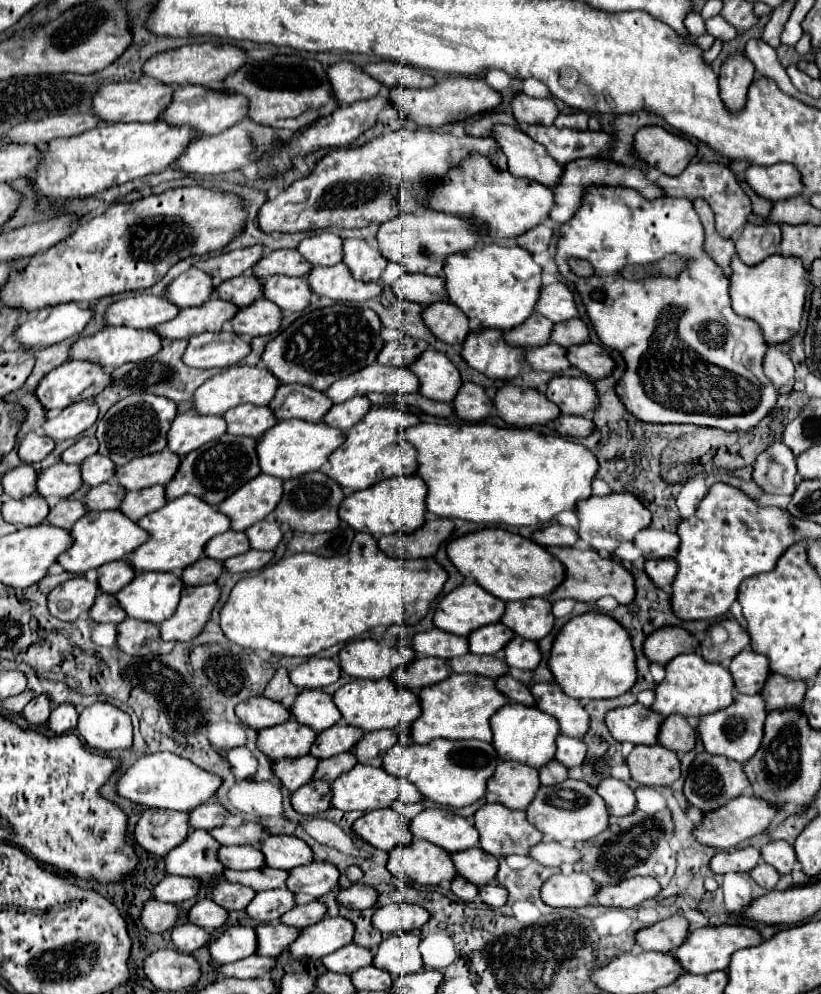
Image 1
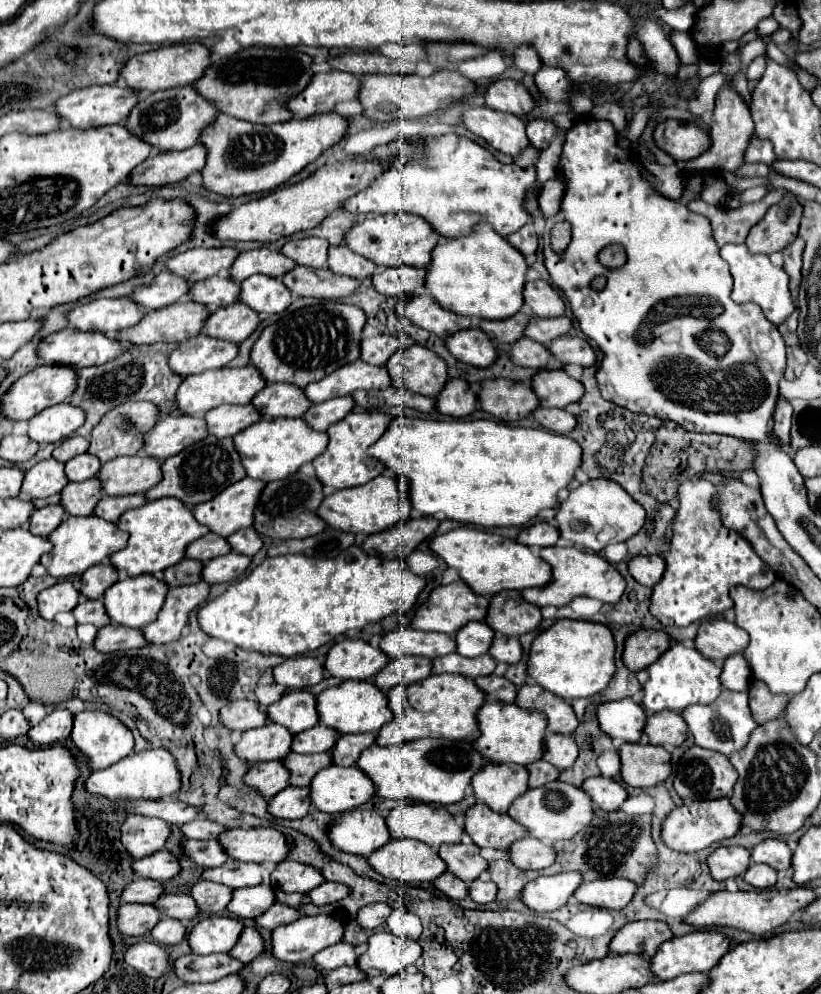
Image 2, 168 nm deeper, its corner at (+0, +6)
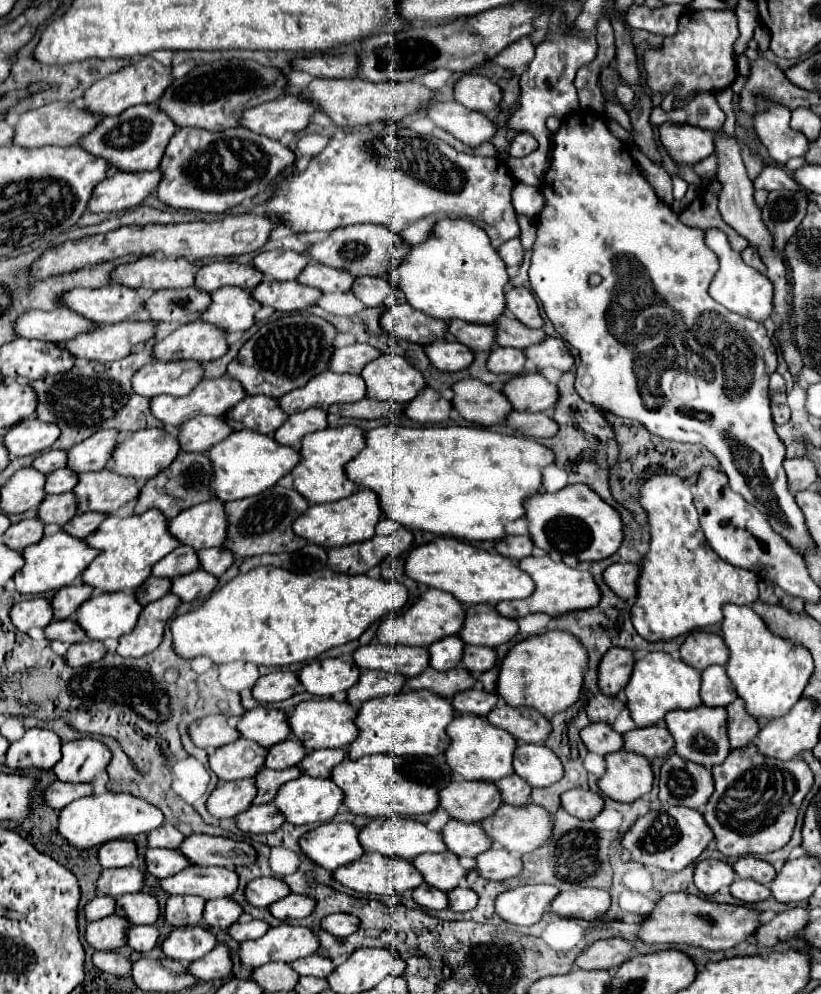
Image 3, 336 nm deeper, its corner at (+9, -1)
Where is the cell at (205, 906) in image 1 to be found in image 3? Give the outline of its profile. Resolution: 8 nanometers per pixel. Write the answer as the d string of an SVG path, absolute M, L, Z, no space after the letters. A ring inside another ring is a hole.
M123 894L115 900L115 904L121 912L125 912L125 918L131 924L155 924L159 916L159 904L151 894Z

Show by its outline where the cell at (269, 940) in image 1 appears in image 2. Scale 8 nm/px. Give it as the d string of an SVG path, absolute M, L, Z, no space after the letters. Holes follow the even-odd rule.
M248 925L248 927L244 927L244 931L242 931L238 943L234 945L234 949L230 951L230 955L236 957L236 959L240 959L242 963L250 963L262 951L264 951L264 939L262 939L258 927Z

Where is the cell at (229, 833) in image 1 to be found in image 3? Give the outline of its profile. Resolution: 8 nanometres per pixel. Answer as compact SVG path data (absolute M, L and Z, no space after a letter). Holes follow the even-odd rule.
M163 824L151 830L151 834L147 834L147 846L151 848L177 848L181 842L183 842L183 834L171 824Z

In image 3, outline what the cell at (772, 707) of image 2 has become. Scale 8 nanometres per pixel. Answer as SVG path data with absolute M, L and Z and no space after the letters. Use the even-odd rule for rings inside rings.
M737 698L725 710L727 710L727 736L731 742L731 750L737 750L741 746L751 744L759 732L759 724L755 718L751 718L745 712L743 700Z

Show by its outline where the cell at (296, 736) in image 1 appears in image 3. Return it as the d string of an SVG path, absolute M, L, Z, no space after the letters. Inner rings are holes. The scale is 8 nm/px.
M239 738L237 742L221 746L213 754L209 754L209 768L215 772L219 782L253 778L263 766L265 756L267 748Z

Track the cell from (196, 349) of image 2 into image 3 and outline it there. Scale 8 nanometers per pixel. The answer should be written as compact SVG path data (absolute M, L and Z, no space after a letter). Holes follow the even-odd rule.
M151 362L133 374L135 394L153 398L159 394L185 396L203 378L199 362Z

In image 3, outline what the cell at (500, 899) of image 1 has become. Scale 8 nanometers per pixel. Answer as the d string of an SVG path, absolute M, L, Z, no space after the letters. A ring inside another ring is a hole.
M457 886L447 892L449 896L449 910L453 912L467 912L477 906L477 894L467 886Z

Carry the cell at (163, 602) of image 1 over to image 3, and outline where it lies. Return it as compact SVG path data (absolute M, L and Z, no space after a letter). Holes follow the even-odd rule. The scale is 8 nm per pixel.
M131 592L99 594L79 606L75 620L89 640L103 642L105 638L119 638L133 630L141 610L141 604Z

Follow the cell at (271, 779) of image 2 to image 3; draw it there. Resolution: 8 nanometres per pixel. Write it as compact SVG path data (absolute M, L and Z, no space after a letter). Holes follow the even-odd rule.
M253 778L235 780L235 782L219 782L207 800L207 812L215 818L233 818L239 812L251 806L257 790Z

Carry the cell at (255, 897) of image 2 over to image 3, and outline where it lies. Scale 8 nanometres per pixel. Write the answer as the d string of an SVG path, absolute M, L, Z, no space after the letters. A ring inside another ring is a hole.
M219 898L219 900L207 900L205 910L203 910L203 922L213 928L227 930L235 920L243 914L241 906L235 904L229 898Z

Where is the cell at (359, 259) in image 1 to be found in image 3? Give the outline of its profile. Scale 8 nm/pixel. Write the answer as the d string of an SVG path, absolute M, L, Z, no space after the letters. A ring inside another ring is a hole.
M309 264L303 268L303 274L299 274L297 278L301 284L311 286L325 292L349 292L353 286L355 276L343 272L343 270L335 270L331 266L323 266L323 264Z

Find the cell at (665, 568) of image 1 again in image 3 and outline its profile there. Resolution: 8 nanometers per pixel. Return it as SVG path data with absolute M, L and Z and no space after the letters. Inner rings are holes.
M611 564L605 572L603 572L603 580L605 584L619 594L619 598L633 602L637 596L637 586L635 580L639 576L639 566L637 564Z

